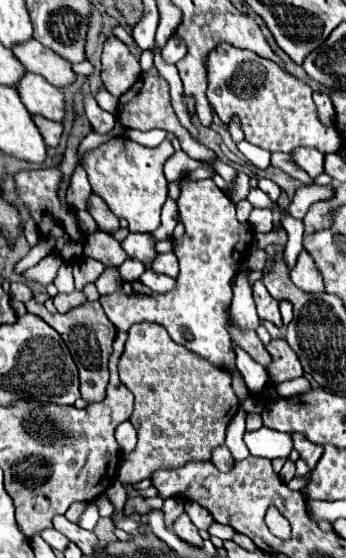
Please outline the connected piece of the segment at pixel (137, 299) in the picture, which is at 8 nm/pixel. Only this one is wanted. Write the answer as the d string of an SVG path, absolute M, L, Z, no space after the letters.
M212 180L182 182L178 212L184 224L184 236L174 242L174 254L180 264L176 290L156 294L152 290L132 292L120 288L112 294L100 296L100 304L120 332L128 332L128 326L140 320L158 322L168 330L176 344L216 366L234 366L232 340L226 326L226 308L232 300L232 278L236 276L236 264L244 258L246 248L252 242L252 228L236 220L232 200Z

